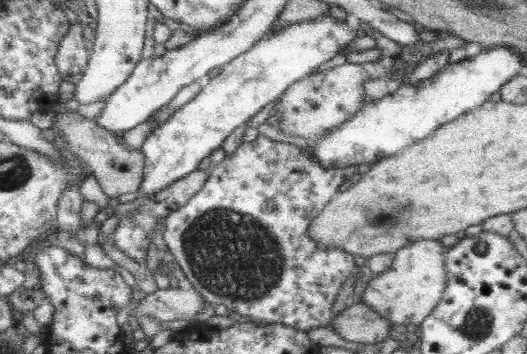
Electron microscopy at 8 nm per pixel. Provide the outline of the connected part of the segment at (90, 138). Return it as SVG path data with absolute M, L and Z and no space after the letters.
M62 103L55 107L54 112L53 125L50 129L56 129L68 143L68 149L88 165L92 175L99 180L103 192L109 198L118 199L126 193L139 192L146 168L146 157L141 149L126 148L119 143L115 135L101 127L95 120L87 119L80 113L65 109Z

